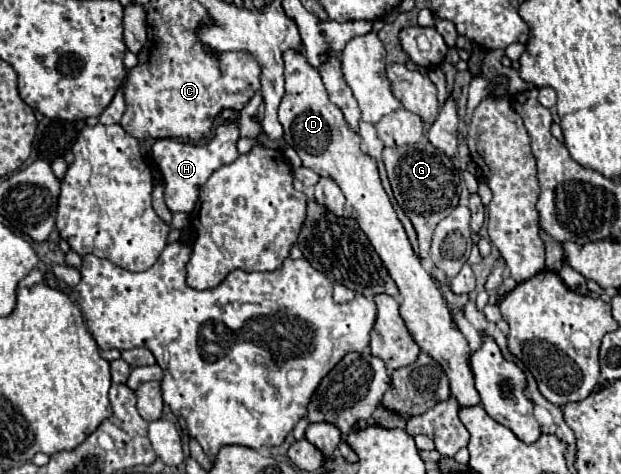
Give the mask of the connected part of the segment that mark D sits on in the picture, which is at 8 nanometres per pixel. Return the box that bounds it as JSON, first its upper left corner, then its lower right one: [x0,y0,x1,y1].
[278,49,480,407]

